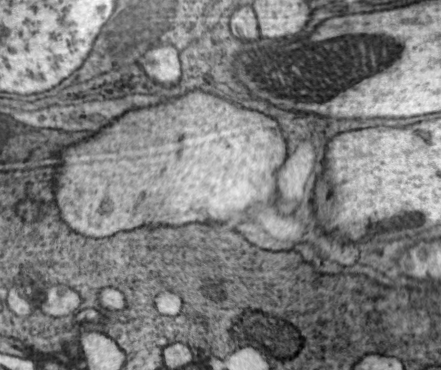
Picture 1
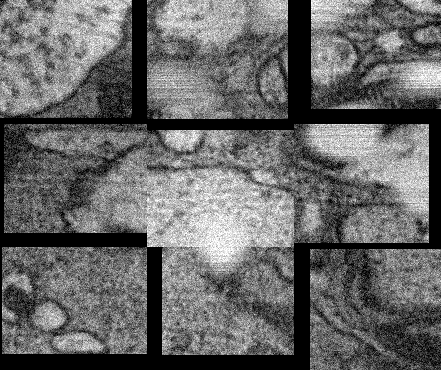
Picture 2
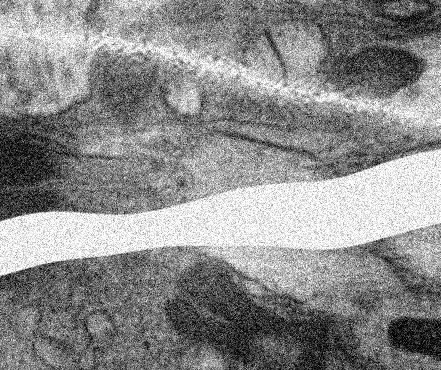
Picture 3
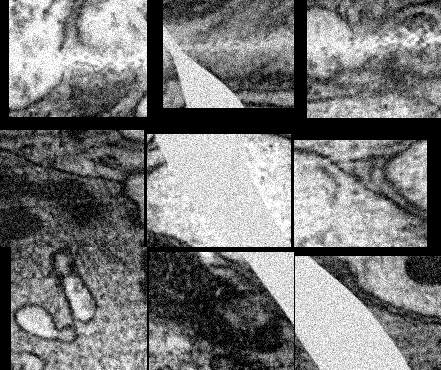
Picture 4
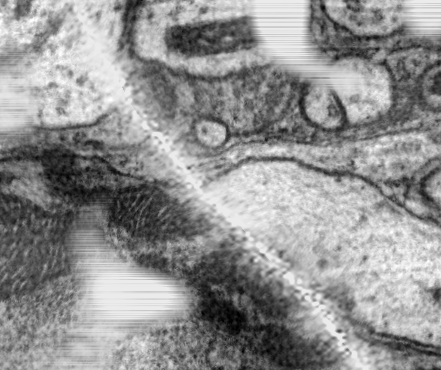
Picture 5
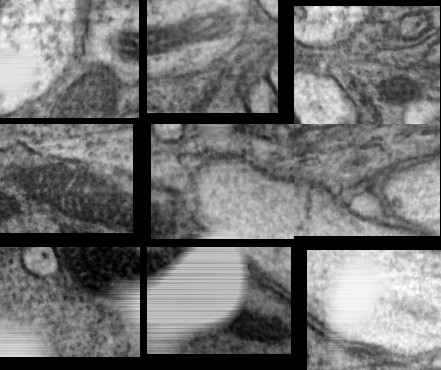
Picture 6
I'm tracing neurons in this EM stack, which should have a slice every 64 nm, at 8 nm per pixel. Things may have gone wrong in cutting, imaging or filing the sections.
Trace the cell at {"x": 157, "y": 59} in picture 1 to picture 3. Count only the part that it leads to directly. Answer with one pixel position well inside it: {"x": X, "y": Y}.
{"x": 185, "y": 96}

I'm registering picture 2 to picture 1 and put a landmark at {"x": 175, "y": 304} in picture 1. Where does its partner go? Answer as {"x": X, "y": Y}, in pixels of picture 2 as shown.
{"x": 186, "y": 339}

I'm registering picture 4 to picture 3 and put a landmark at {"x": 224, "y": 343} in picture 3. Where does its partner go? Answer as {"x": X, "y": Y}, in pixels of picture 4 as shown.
{"x": 188, "y": 321}

